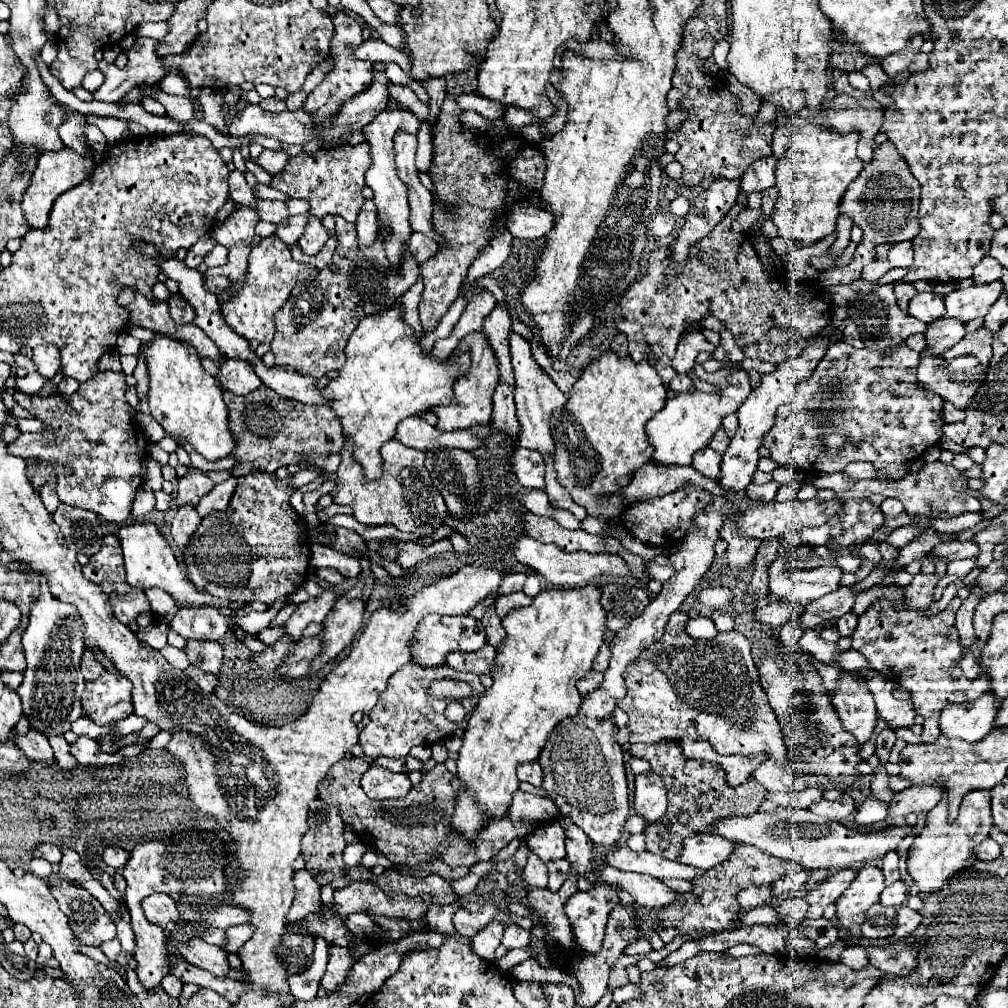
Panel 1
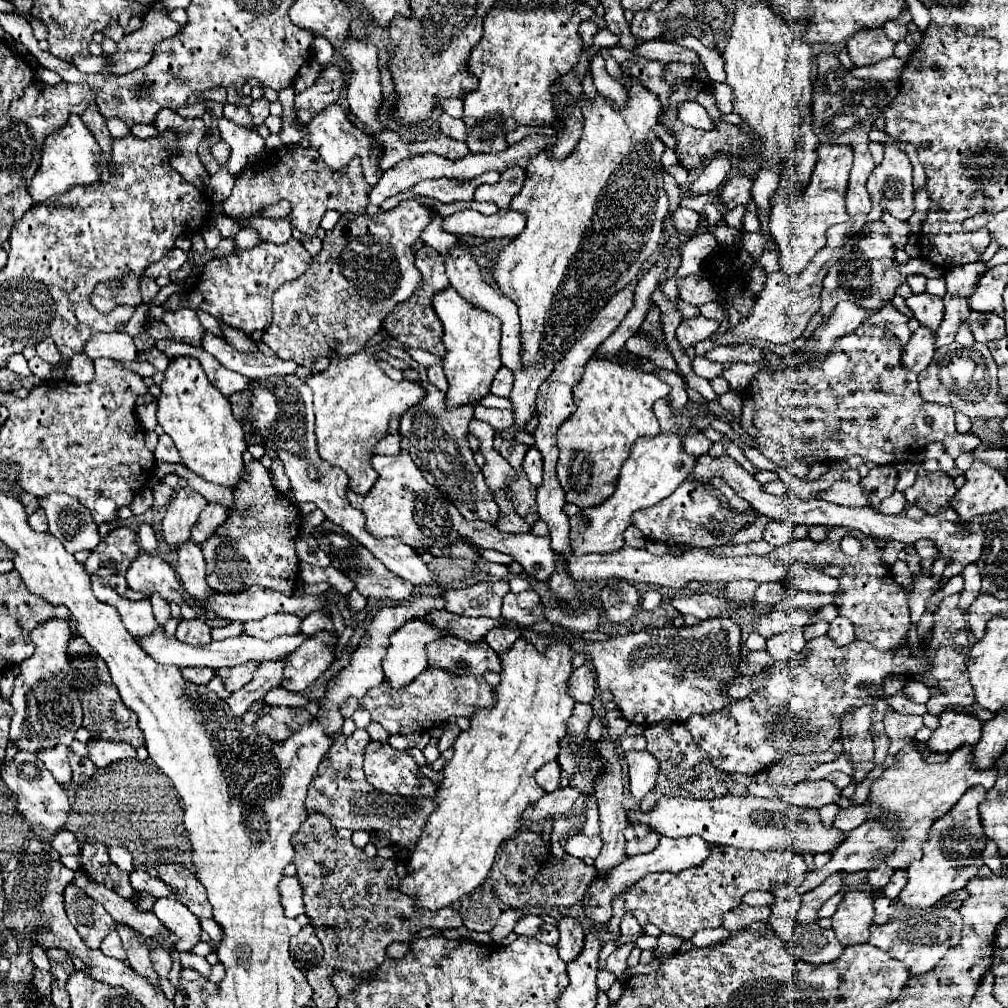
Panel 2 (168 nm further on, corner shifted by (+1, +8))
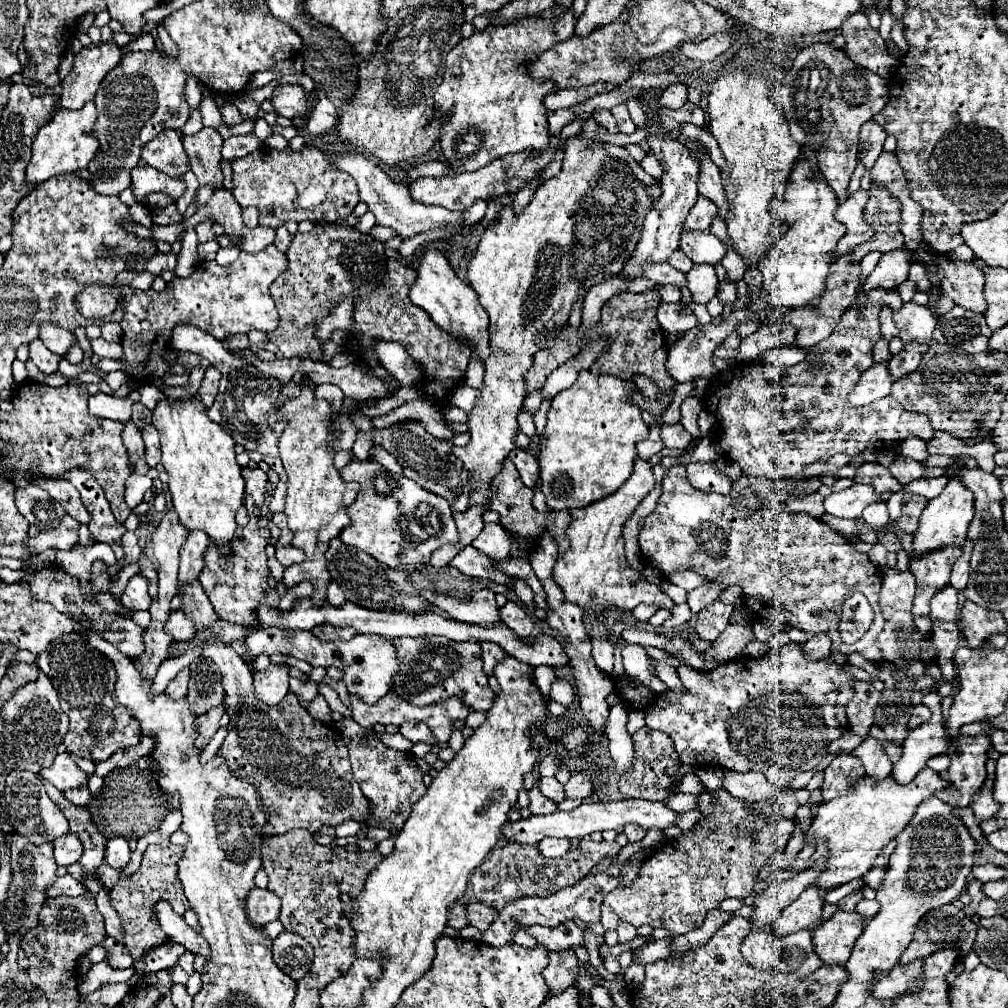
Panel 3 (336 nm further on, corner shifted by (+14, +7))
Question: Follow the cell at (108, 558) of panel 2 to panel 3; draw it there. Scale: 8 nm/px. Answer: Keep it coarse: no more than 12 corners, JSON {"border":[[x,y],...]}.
{"border":[[89,472],[65,474],[89,512],[89,532],[123,560],[125,526],[111,514],[103,488]]}

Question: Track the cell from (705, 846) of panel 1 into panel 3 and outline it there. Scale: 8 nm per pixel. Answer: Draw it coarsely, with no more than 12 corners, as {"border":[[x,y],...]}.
{"border":[[613,864],[547,898],[509,904],[483,932],[489,946],[511,944],[519,928],[561,920],[599,922],[617,888]]}

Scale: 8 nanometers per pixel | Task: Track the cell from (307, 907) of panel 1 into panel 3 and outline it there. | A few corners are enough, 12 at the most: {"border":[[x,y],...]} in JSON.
{"border":[[253,888],[245,914],[255,928],[277,920],[281,902],[273,892]]}

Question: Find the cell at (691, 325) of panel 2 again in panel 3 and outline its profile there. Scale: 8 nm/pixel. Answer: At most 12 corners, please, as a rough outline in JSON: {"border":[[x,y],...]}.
{"border":[[683,302],[661,304],[657,320],[665,332],[685,334],[697,326]]}

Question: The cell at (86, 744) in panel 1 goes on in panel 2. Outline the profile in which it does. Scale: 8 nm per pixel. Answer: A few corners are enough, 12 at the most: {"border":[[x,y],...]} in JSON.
{"border":[[90,739],[90,761],[102,769],[118,759],[136,757],[128,743]]}

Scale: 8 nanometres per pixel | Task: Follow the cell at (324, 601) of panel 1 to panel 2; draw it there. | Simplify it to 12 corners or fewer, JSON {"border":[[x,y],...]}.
{"border":[[292,613],[244,623],[244,633],[264,641],[298,635],[302,619]]}

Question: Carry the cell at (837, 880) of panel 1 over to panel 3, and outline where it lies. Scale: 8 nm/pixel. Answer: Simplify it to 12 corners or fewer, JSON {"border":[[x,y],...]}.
{"border":[[809,886],[773,924],[775,938],[821,924],[823,900]]}

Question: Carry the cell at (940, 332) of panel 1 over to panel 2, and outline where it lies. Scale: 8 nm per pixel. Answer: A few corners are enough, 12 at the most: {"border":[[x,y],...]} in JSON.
{"border":[[920,325],[904,345],[902,363],[920,373],[932,361],[936,333]]}

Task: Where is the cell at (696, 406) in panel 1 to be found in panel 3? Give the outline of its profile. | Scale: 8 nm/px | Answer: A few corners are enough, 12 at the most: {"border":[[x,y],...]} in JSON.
{"border":[[637,458],[617,492],[571,510],[571,548],[553,580],[591,616],[641,602],[673,608],[637,580],[621,528],[653,490]]}

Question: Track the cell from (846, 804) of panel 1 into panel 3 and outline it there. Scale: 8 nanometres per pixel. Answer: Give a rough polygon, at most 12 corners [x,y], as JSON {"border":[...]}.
{"border":[[725,770],[723,788],[745,800],[779,794],[763,774]]}

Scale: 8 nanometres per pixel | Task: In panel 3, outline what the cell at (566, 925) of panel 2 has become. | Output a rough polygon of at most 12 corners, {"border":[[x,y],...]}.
{"border":[[551,952],[543,978],[547,998],[575,984],[579,962],[575,952]]}

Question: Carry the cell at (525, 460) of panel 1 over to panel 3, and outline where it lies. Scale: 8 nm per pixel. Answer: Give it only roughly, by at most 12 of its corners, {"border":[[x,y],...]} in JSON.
{"border":[[515,448],[509,458],[523,484],[539,482],[539,462],[529,450]]}

